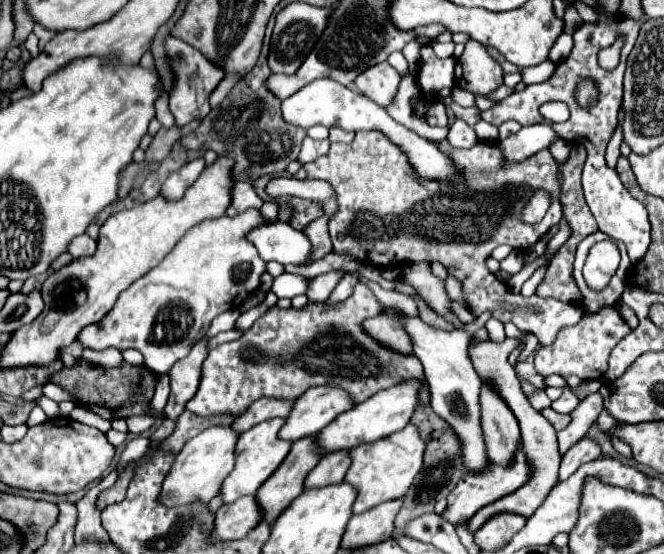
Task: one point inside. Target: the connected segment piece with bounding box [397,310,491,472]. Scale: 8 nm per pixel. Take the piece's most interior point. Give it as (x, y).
(454, 386)

